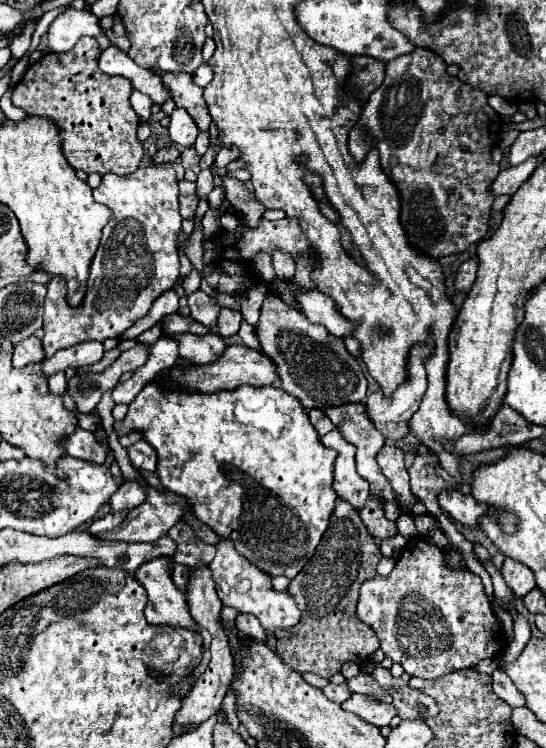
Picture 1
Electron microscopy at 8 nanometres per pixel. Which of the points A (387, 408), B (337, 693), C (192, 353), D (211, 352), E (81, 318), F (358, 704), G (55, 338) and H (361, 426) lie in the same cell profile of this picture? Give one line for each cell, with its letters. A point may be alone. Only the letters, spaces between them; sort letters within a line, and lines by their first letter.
A
B
C D
E G
F
H

